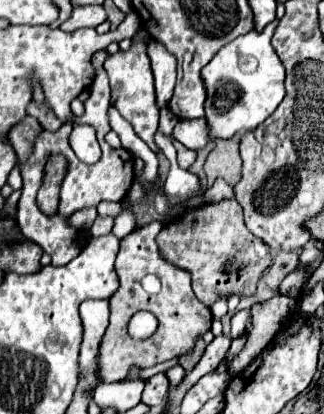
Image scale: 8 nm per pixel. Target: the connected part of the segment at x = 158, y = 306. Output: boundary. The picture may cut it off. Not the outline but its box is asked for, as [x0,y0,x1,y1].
[100,223,212,383]

